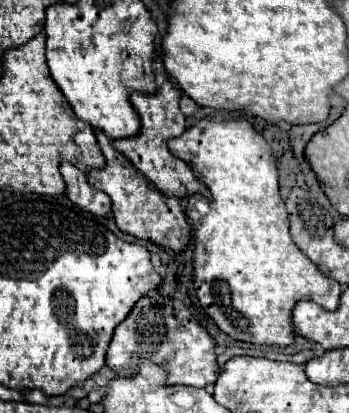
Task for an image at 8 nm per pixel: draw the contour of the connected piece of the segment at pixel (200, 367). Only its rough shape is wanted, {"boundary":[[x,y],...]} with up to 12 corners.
{"boundary":[[154,290],[114,330],[106,364],[168,370],[206,388],[220,374],[214,338],[180,300]]}

